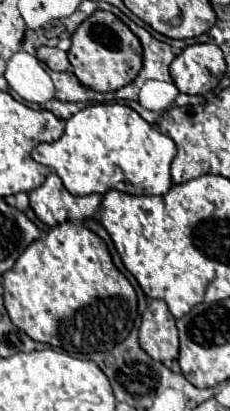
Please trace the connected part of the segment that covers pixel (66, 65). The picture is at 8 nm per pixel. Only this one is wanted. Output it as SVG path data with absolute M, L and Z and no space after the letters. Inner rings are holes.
M39 47L37 59L45 63L51 71L71 71L71 63L67 59L67 53L57 47Z

